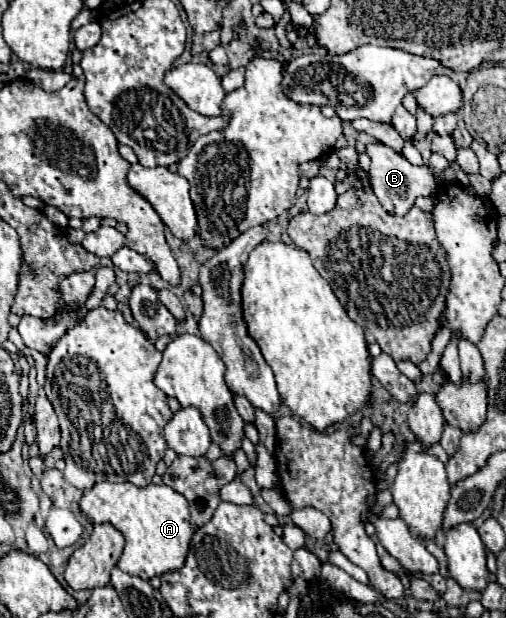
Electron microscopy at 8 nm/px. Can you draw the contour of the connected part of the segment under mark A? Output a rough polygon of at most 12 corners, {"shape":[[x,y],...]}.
{"shape":[[98,482],[80,508],[124,534],[122,572],[182,568],[194,526],[170,486]]}

